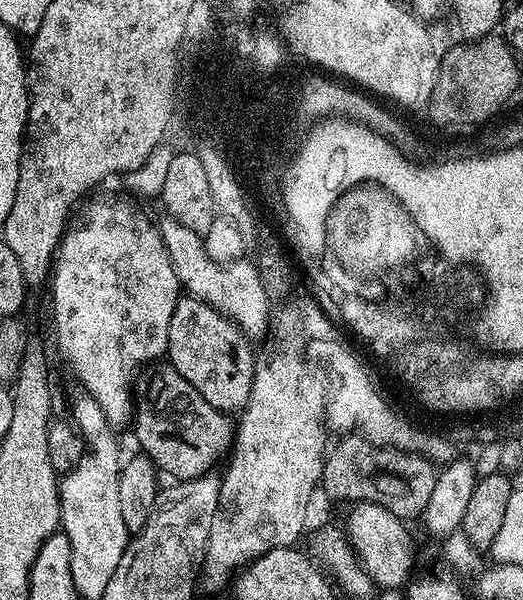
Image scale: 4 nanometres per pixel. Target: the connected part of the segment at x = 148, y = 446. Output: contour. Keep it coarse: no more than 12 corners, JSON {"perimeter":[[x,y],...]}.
{"perimeter":[[168,361],[133,383],[140,453],[186,482],[210,473],[235,422]]}

